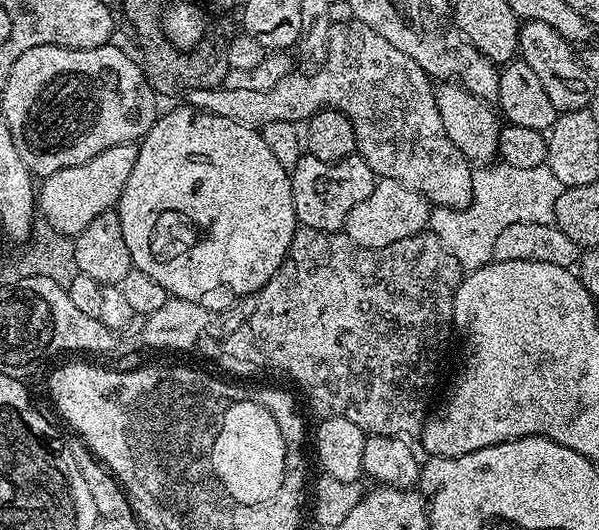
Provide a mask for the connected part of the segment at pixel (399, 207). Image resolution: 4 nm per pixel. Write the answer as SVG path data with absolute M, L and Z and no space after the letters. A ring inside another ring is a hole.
M378 178L373 184L371 194L360 205L355 205L351 213L347 213L343 233L355 245L367 249L383 249L387 245L395 245L395 241L403 241L403 237L417 235L429 226L431 204L424 195L407 189L394 179Z

